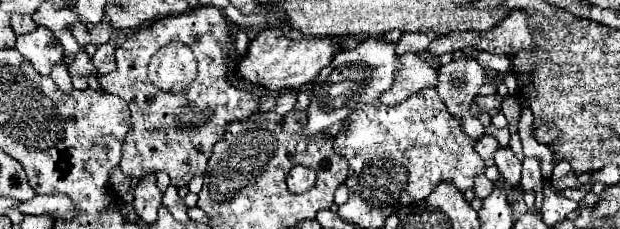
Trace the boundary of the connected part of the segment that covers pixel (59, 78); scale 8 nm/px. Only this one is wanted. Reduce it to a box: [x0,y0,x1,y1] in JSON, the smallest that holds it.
[51,62,73,94]

